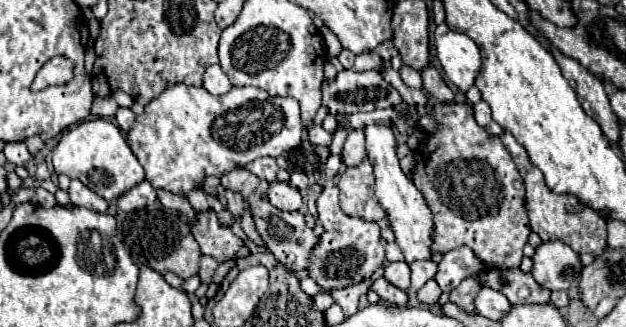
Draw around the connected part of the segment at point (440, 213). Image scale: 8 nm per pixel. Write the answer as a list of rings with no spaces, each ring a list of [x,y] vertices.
[[[436,103],[428,115],[438,123],[434,133],[424,137],[424,143],[414,151],[416,167],[412,171],[414,185],[422,191],[432,215],[434,215],[434,253],[448,253],[460,245],[468,245],[488,265],[500,269],[518,267],[524,253],[524,245],[530,235],[530,225],[524,209],[524,181],[514,165],[514,159],[502,145],[500,137],[486,133],[476,125],[472,107],[466,103]]]

